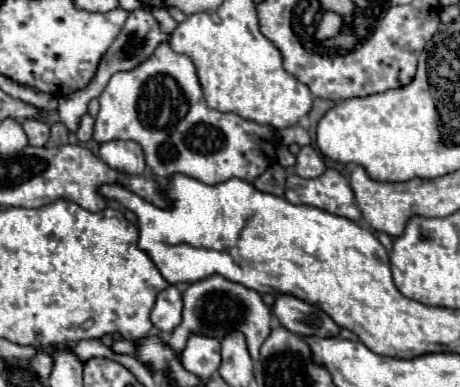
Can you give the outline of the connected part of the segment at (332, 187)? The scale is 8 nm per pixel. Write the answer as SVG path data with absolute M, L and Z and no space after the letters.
M326 169L316 179L302 179L298 175L288 175L286 179L286 195L290 203L294 205L314 205L318 209L324 209L328 213L358 221L360 209L356 207L354 193L348 185L348 181L336 171Z

